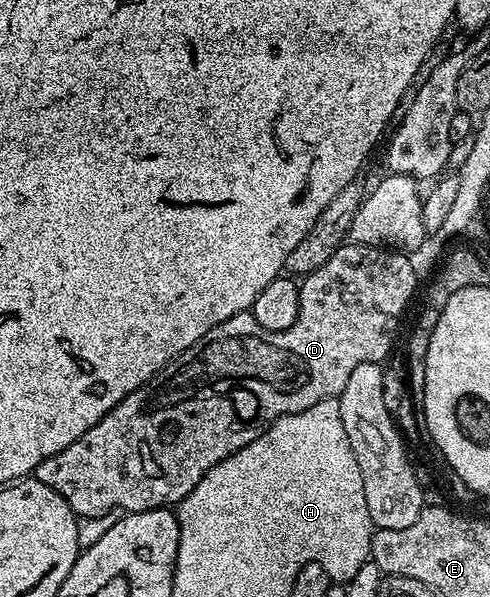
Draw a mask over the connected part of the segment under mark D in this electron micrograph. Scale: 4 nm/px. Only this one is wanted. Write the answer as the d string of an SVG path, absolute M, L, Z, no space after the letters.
M353 242L342 244L340 250L336 250L336 254L332 254L332 258L328 258L328 262L324 262L324 266L320 266L320 270L310 273L299 283L300 314L296 323L288 326L288 330L280 330L279 332L264 330L264 326L260 326L260 322L256 322L254 313L250 310L220 322L220 326L208 330L208 334L204 334L204 338L200 338L200 342L188 346L188 350L184 350L184 354L176 357L167 368L160 370L144 386L140 386L140 390L132 390L132 394L128 394L128 398L124 398L115 408L108 410L108 414L104 414L104 418L100 418L100 422L96 422L96 426L89 428L83 436L76 438L76 442L72 442L72 446L64 446L64 450L60 450L60 454L52 454L48 458L44 458L44 462L40 462L40 466L34 468L33 479L44 482L44 486L52 486L52 490L56 490L56 494L60 494L64 498L64 502L68 502L68 506L72 506L74 515L79 518L102 516L114 508L120 508L123 513L128 513L177 506L194 489L196 482L200 482L200 478L204 478L204 474L208 474L208 470L212 470L212 466L224 462L224 458L236 454L236 450L248 446L248 442L256 442L256 438L260 438L260 434L264 434L271 424L275 424L277 420L288 414L308 410L308 406L316 406L316 402L332 400L341 396L344 386L348 386L348 378L352 375L352 370L356 370L356 366L382 364L385 361L385 356L394 348L394 339L398 336L398 323L402 320L402 311L409 306L410 299L414 296L414 287L418 284L418 276L414 273L414 264L410 260L413 259L407 253L396 252L389 248L373 248L367 244Z

